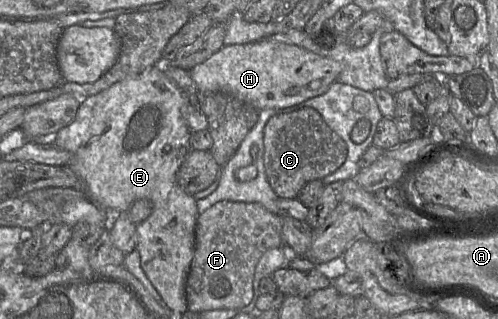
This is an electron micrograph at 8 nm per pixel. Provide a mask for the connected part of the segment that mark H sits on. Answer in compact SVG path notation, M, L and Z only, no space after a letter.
M271 40L224 45L190 71L198 91L221 92L250 104L259 111L284 109L324 94L342 70L339 62L306 49Z

